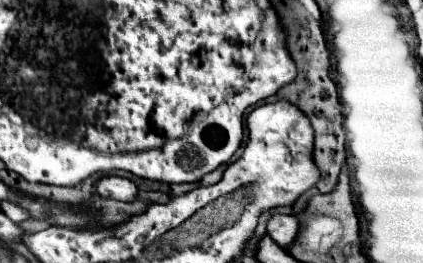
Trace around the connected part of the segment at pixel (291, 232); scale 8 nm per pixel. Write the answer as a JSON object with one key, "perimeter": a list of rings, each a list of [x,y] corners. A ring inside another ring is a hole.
{"perimeter":[[[273,215],[267,221],[269,237],[281,247],[287,247],[293,243],[297,229],[299,229],[299,219],[293,215]]]}

